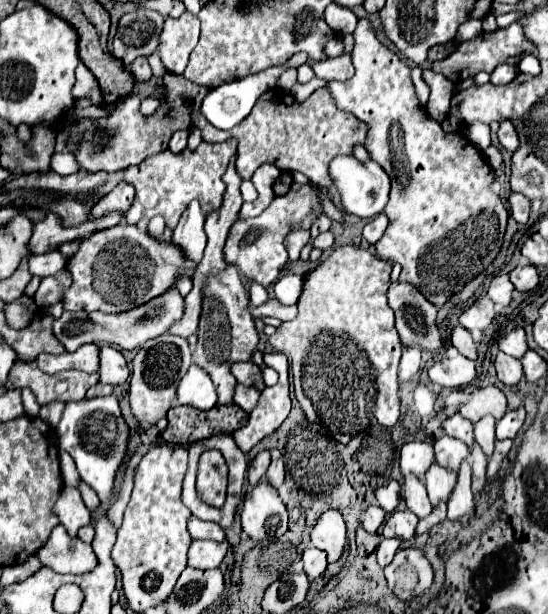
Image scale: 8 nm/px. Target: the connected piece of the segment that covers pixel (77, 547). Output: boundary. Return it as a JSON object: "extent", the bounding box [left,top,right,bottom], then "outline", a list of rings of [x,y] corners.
{"extent":[36,526,96,574],"outline":[[[56,526],[48,542],[36,552],[42,566],[48,566],[60,574],[86,574],[96,566],[96,554],[90,544],[80,538],[68,536],[64,526]]]}

